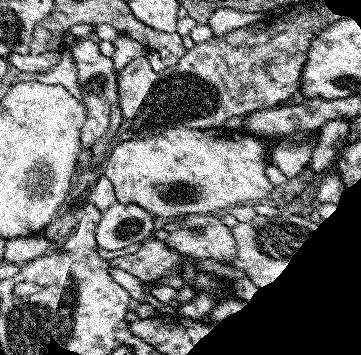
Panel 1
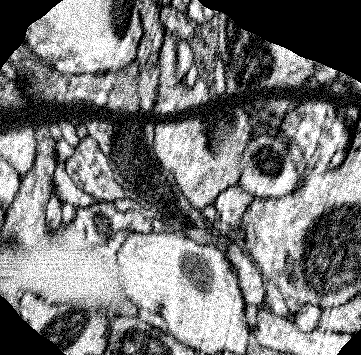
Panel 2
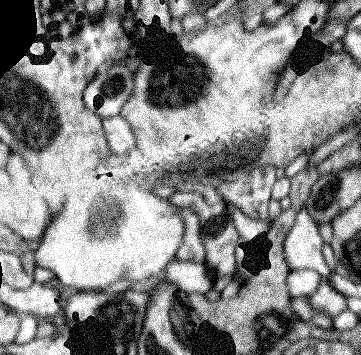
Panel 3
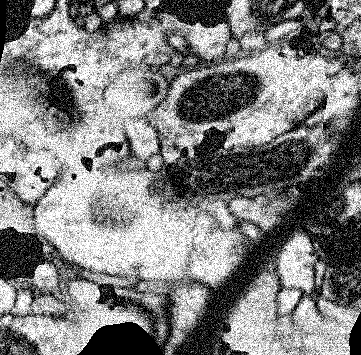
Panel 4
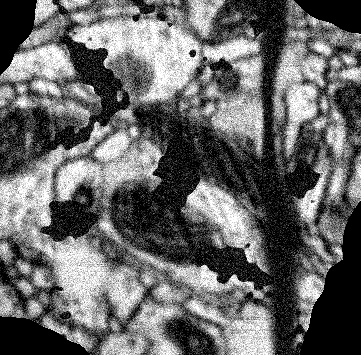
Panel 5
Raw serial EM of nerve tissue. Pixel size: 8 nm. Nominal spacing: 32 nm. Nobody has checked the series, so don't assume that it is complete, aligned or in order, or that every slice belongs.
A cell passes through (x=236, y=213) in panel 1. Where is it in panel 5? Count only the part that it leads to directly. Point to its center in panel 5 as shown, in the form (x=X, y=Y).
(x=172, y=293)

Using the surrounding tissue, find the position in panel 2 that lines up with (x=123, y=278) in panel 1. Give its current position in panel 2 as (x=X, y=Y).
(x=336, y=160)

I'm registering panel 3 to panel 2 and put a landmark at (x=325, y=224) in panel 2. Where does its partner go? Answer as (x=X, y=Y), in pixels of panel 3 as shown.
(x=45, y=108)

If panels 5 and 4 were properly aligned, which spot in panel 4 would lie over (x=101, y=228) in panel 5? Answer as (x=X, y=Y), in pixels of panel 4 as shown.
(x=180, y=74)

